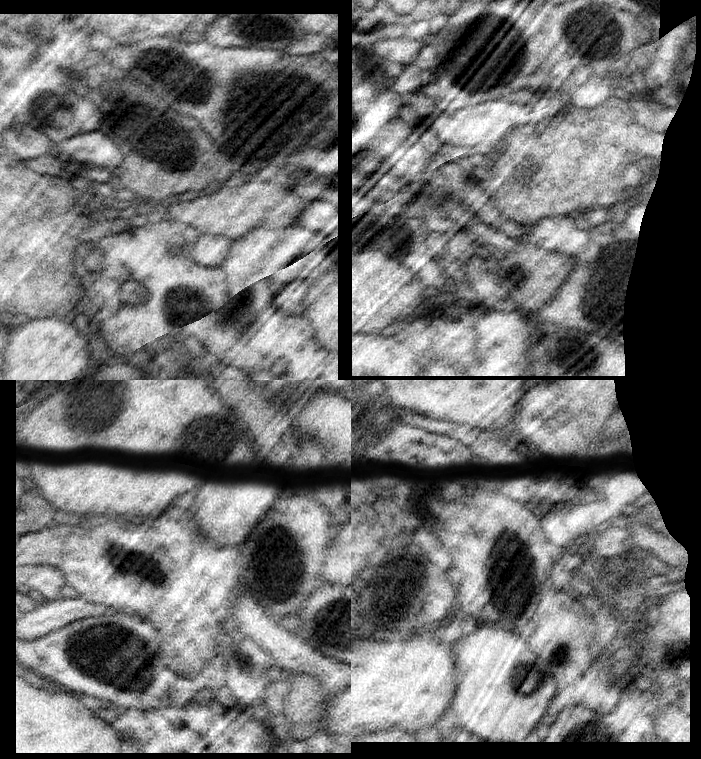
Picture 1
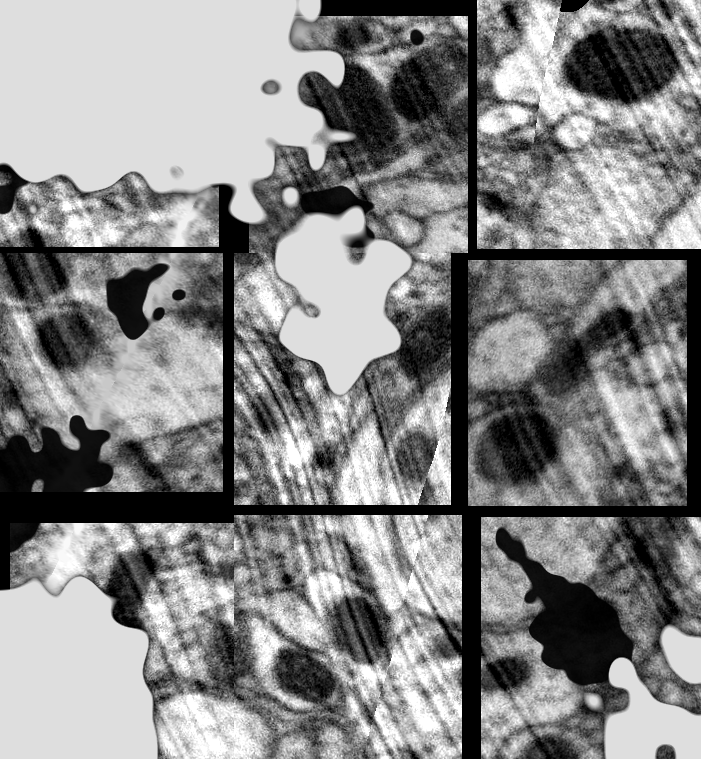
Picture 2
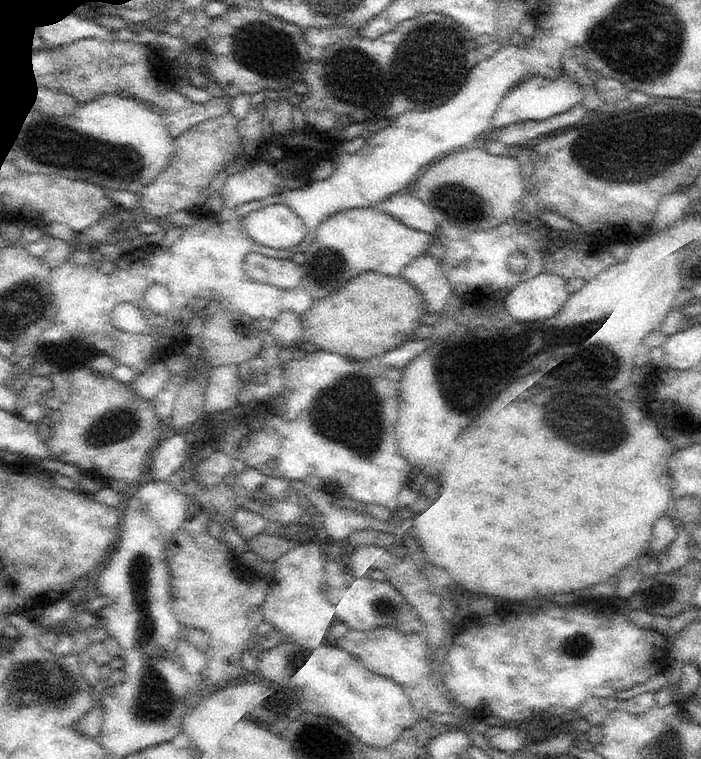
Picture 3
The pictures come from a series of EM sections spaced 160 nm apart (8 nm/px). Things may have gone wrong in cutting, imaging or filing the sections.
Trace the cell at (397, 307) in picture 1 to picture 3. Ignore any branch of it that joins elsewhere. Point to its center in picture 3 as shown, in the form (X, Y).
(373, 313)

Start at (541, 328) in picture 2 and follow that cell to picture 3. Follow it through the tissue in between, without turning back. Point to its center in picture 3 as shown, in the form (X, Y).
(540, 298)

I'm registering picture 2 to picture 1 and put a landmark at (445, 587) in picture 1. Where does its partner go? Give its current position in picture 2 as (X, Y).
(184, 655)

